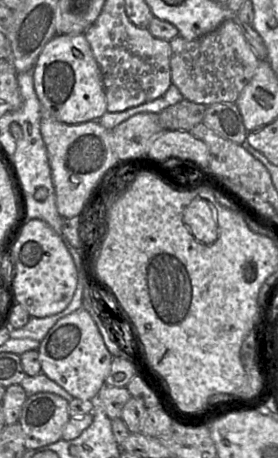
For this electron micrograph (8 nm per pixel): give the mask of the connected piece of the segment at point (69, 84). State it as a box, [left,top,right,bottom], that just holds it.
[32,33,107,125]

